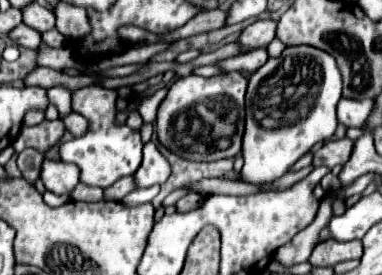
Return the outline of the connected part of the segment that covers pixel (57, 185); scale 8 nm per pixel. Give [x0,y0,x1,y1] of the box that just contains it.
[40,158,80,194]

